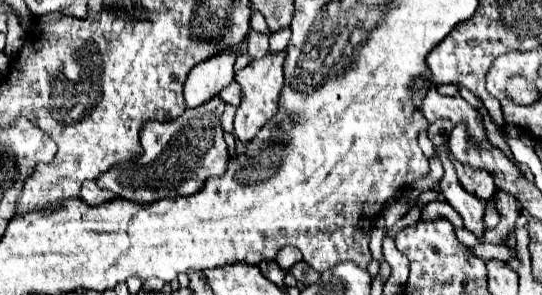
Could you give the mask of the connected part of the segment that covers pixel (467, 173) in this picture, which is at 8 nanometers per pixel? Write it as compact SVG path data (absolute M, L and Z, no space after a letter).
M454 161L454 167L456 167L456 173L458 173L458 179L460 179L462 187L468 193L488 201L498 191L498 187L496 187L496 183L494 183L494 179L492 179L492 175L488 171L484 171L484 169L468 169L468 167L462 167L456 161Z

